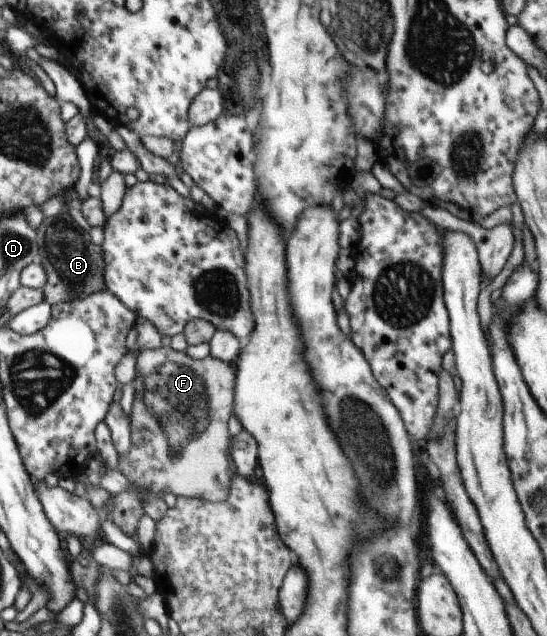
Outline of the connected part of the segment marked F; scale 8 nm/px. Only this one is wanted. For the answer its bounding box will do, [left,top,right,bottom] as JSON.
[108,347,236,537]

